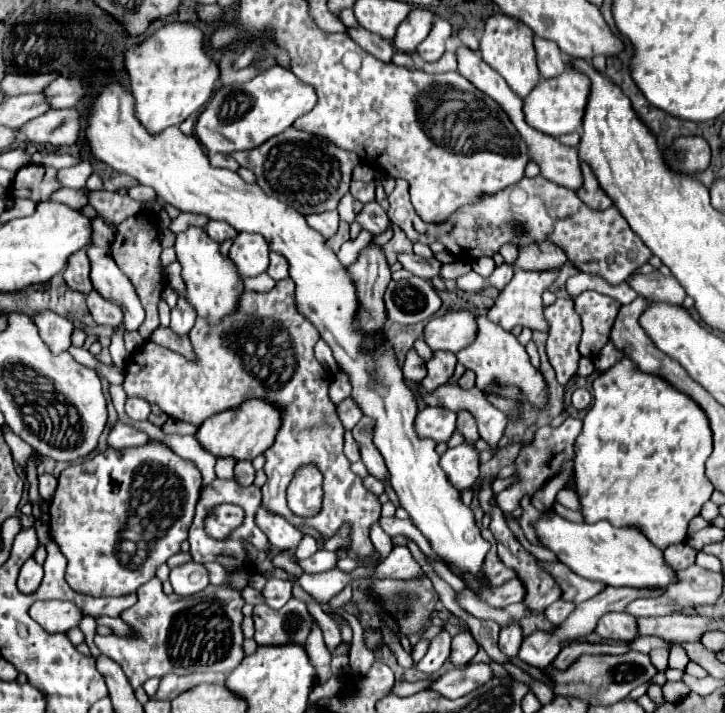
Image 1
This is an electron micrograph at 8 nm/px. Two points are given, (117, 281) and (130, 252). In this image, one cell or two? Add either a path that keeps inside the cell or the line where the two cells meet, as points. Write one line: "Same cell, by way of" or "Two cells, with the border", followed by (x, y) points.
Two cells, with the border (109, 248), (113, 260), (120, 268), (120, 271), (130, 279), (143, 305), (145, 321), (138, 331)

